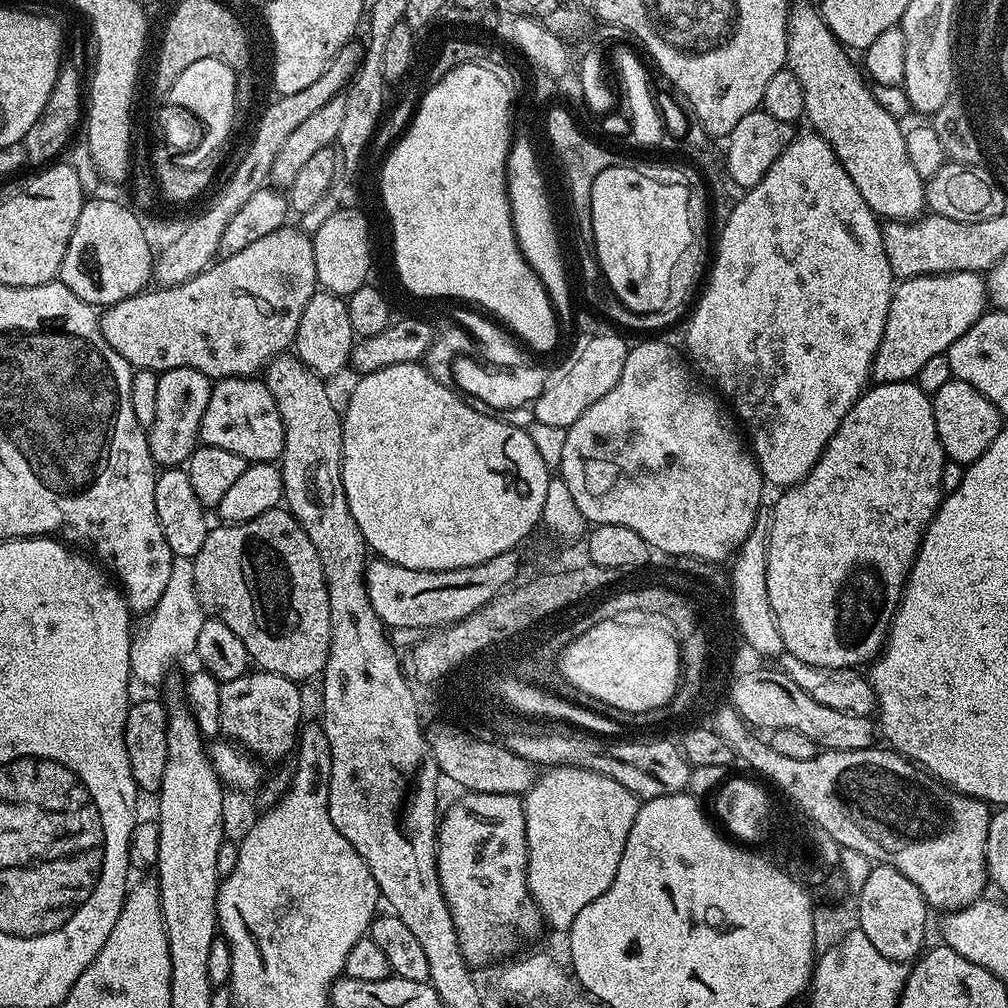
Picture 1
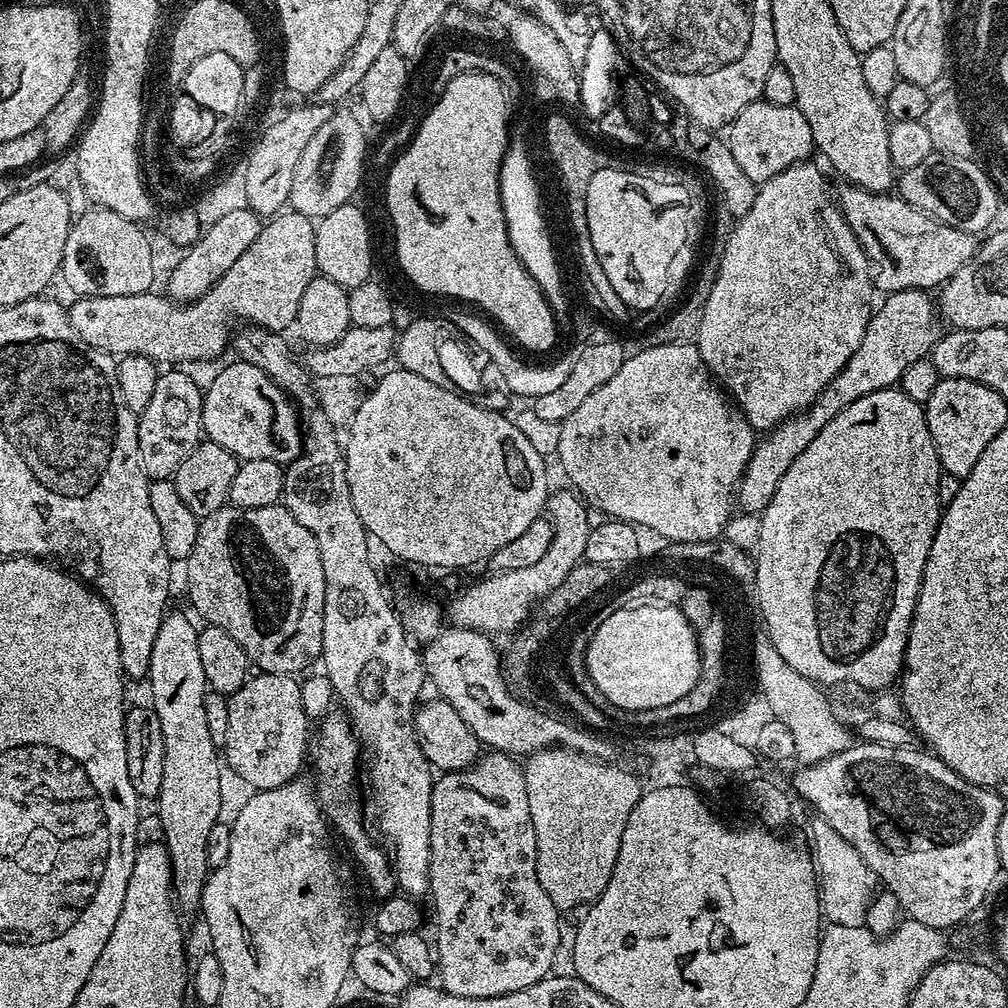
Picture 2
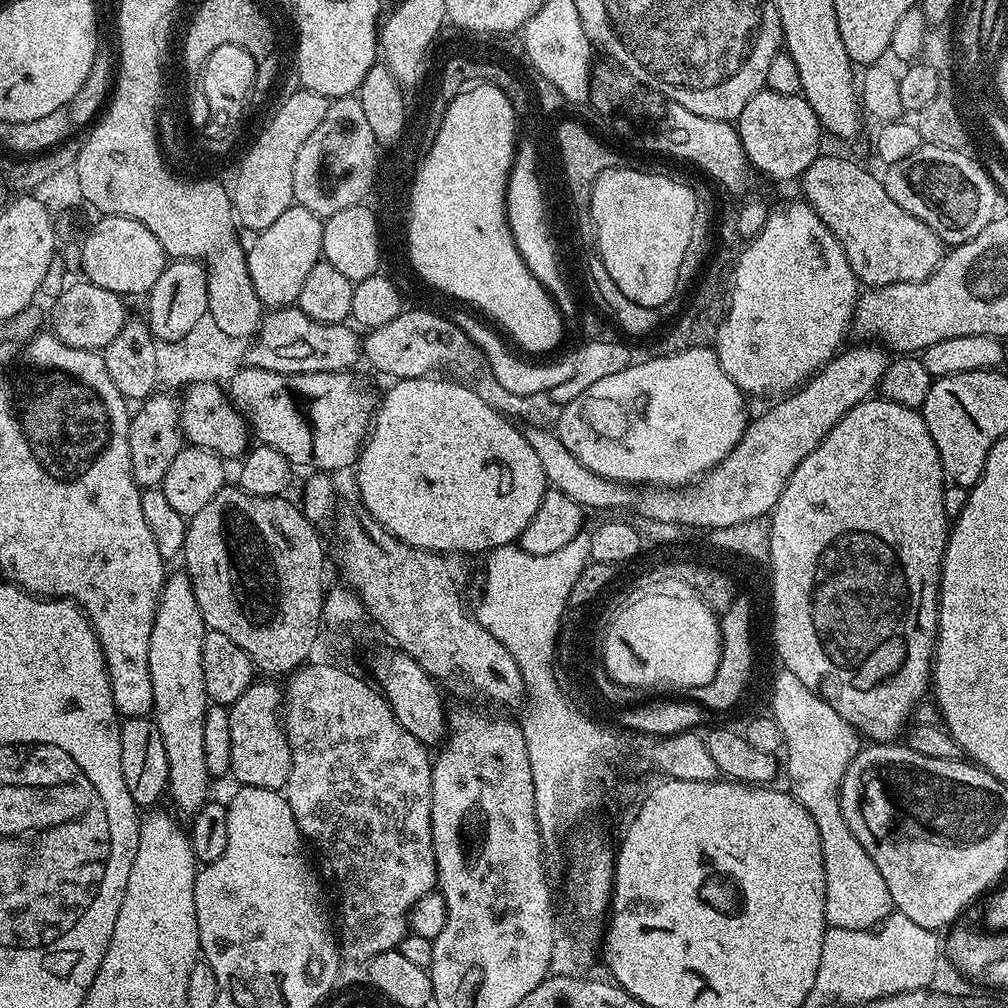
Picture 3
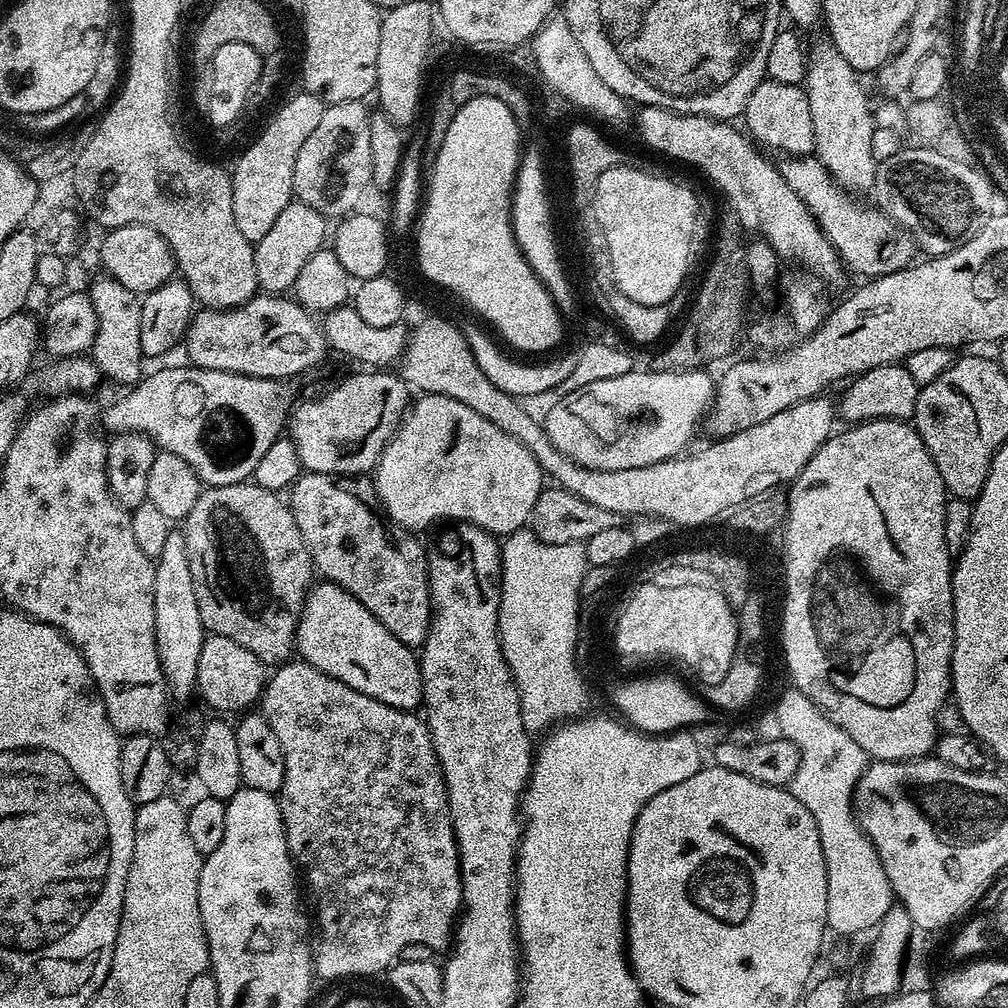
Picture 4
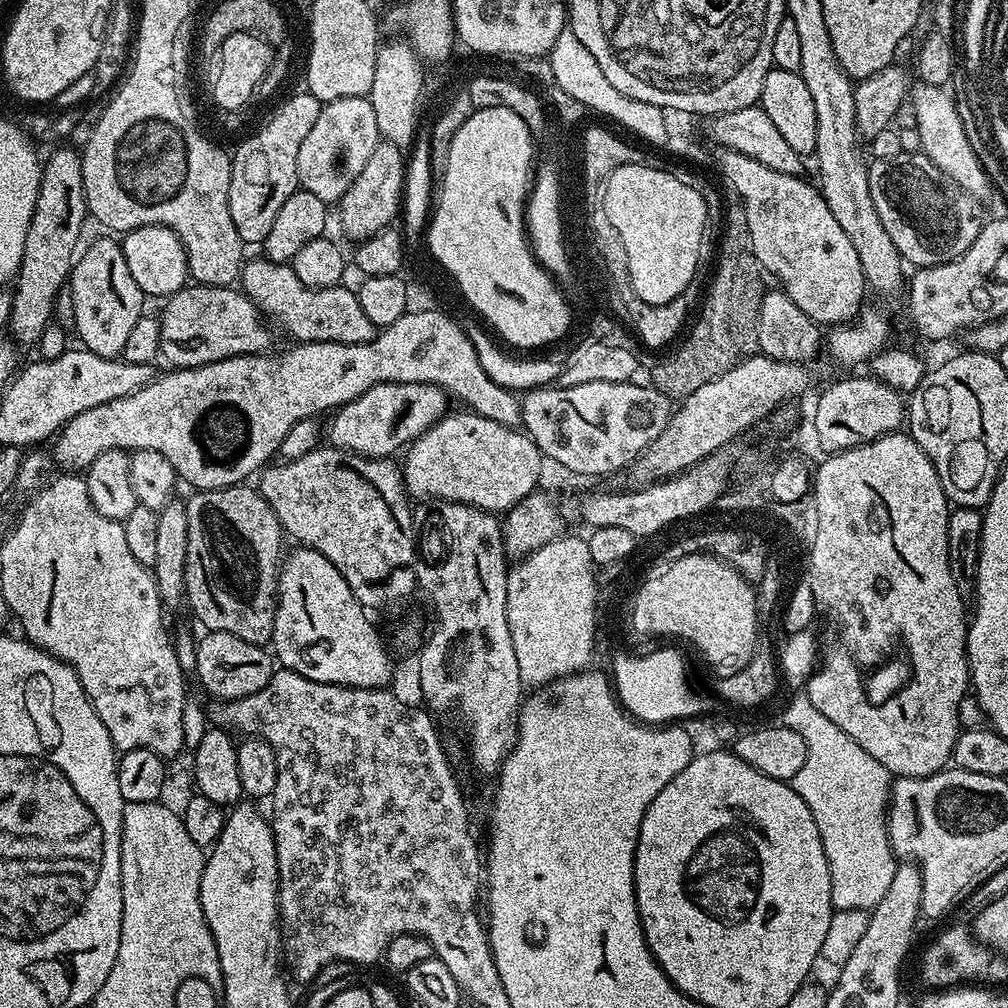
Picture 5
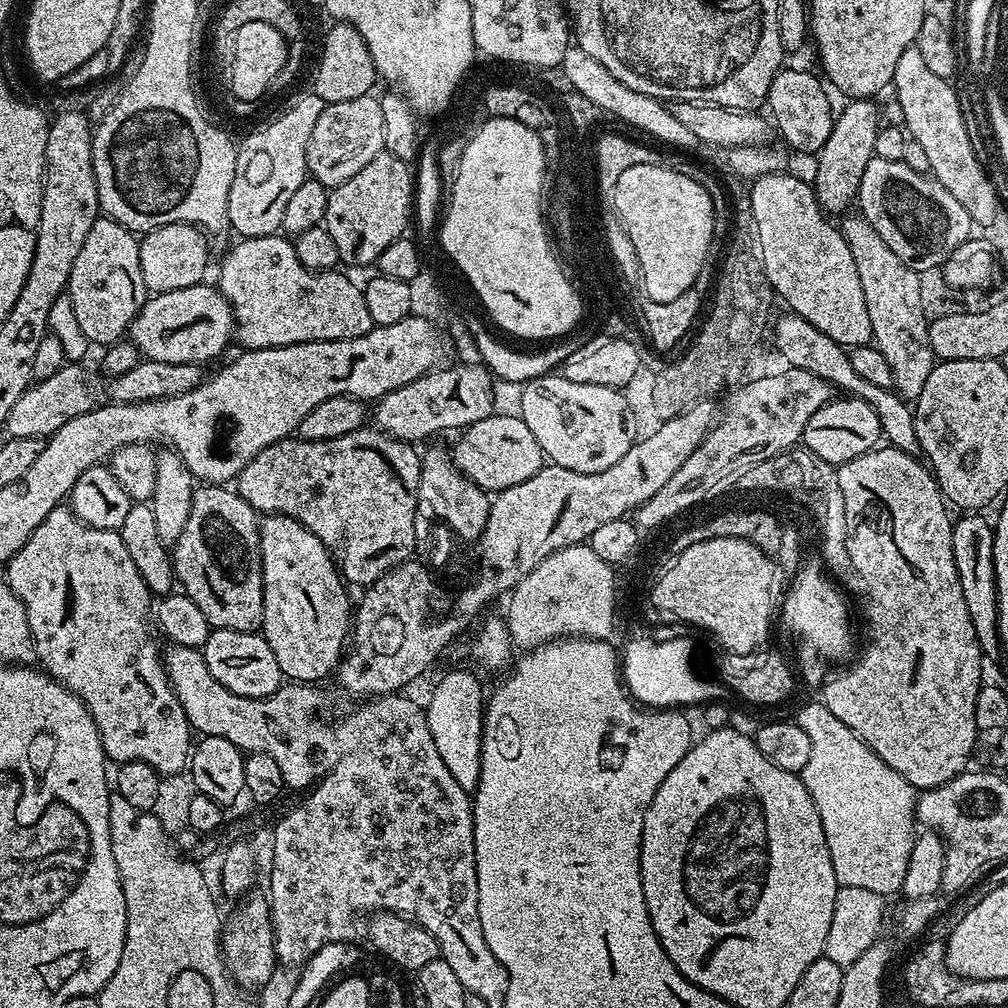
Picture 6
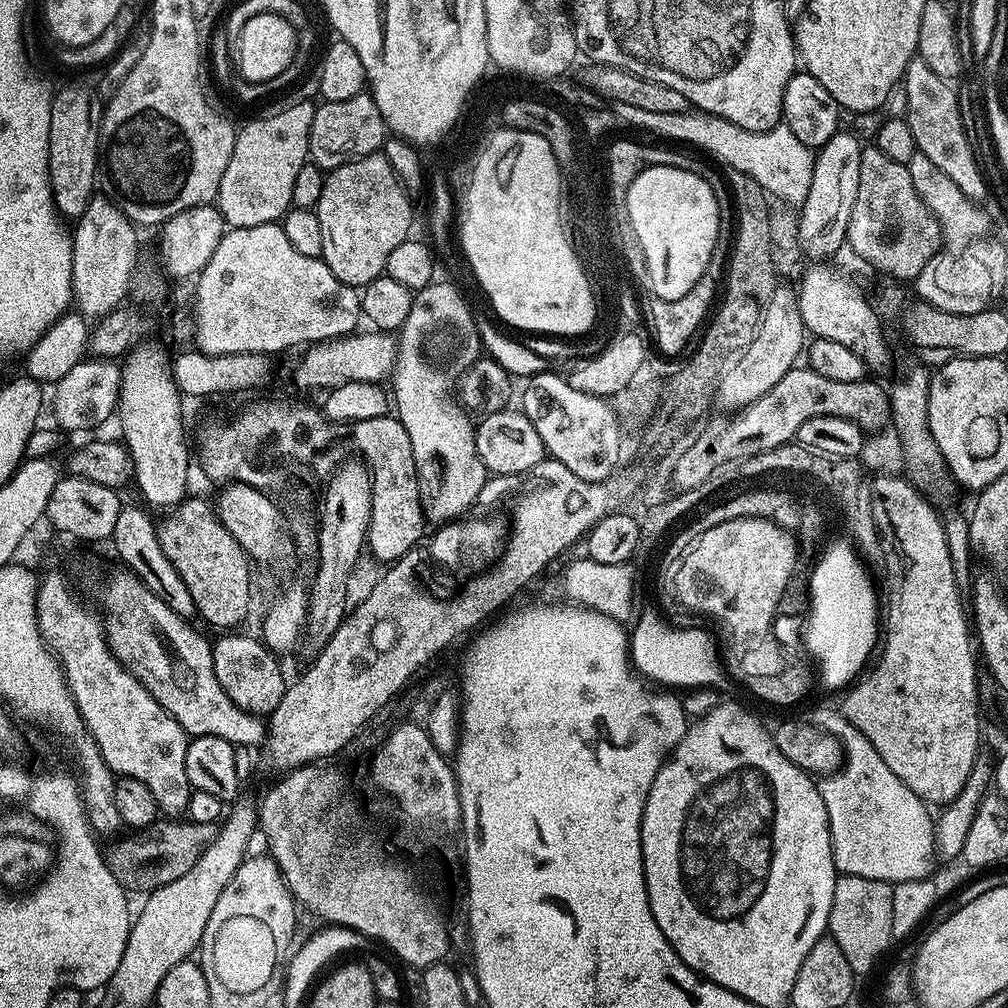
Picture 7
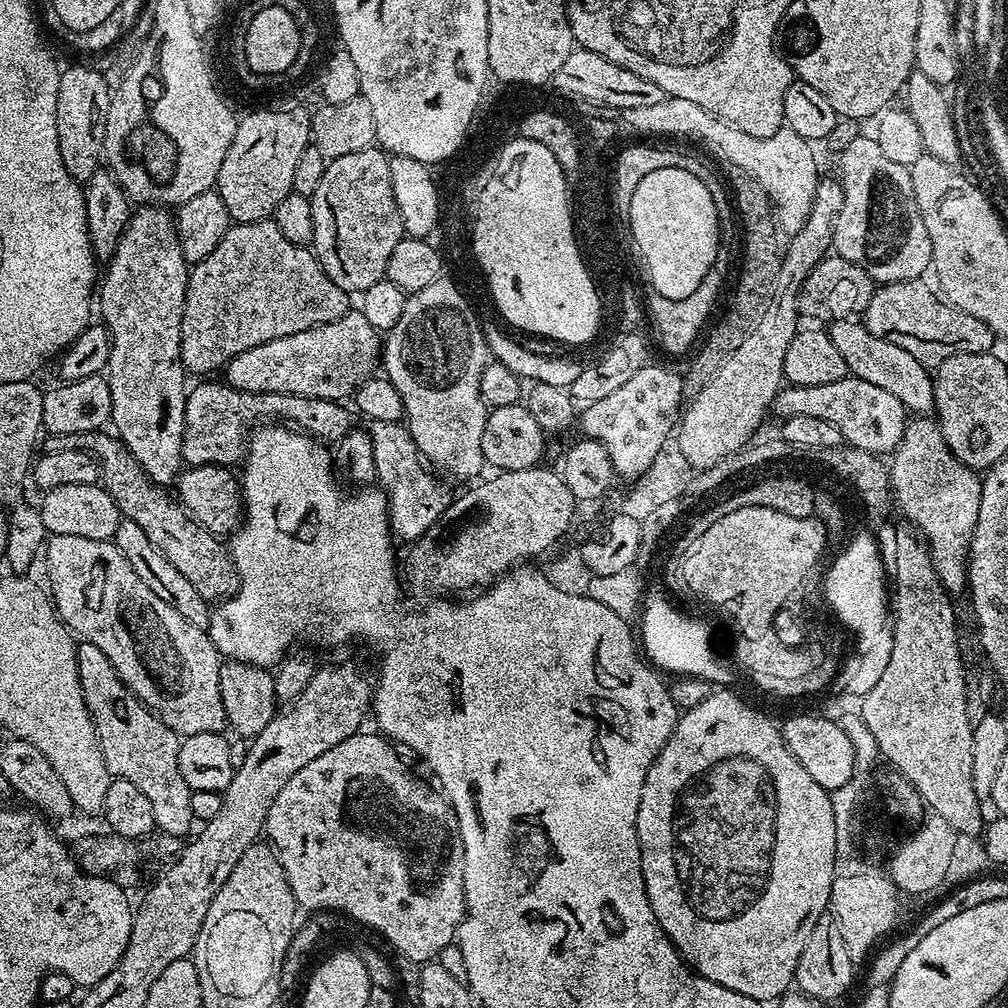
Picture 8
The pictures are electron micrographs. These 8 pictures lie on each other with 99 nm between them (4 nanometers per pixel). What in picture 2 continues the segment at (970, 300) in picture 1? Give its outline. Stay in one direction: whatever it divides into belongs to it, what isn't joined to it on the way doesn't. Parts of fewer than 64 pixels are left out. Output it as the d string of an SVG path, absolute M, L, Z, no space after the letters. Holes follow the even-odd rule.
M923 288L887 293L883 297L884 305L881 308L879 305L868 319L866 334L844 369L825 386L807 410L783 420L765 435L768 436L765 440L761 439L757 443L738 485L738 504L743 511L757 514L763 512L770 498L774 498L774 490L778 490L782 474L790 470L790 462L794 462L794 458L798 458L798 454L802 454L802 450L814 442L830 418L850 406L850 402L866 398L866 394L874 394L874 390L899 385L908 367L931 353L942 335L942 317L937 301L928 296L931 295Z

